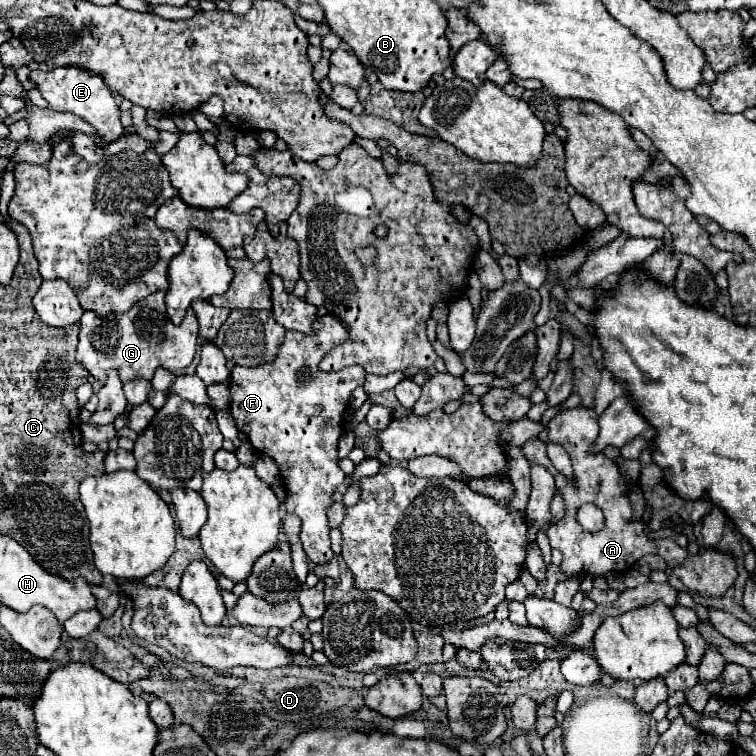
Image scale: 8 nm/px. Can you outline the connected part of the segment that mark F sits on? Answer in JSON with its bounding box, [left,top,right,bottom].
[229,313,365,563]

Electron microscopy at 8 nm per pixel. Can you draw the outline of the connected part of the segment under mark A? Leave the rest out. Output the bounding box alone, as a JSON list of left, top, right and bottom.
[523,407,687,577]

